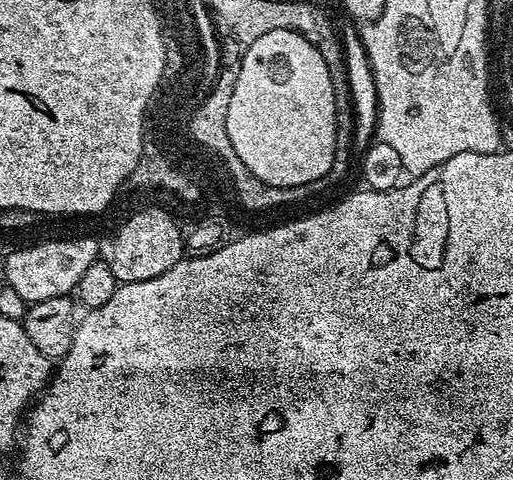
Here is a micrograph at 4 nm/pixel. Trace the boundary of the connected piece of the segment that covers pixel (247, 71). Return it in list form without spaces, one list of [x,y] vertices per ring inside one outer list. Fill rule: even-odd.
[[[265,32],[253,40],[241,60],[232,99],[229,100],[229,140],[245,168],[264,186],[300,186],[323,178],[335,159],[335,93],[329,68],[309,40],[297,32]]]

